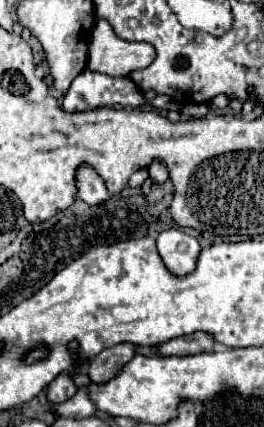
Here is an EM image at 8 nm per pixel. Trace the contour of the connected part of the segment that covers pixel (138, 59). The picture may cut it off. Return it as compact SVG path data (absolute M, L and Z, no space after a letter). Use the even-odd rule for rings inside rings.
M99 18L95 22L87 68L109 76L129 76L133 70L147 68L155 60L155 50L147 42L127 42L119 38L109 22Z

